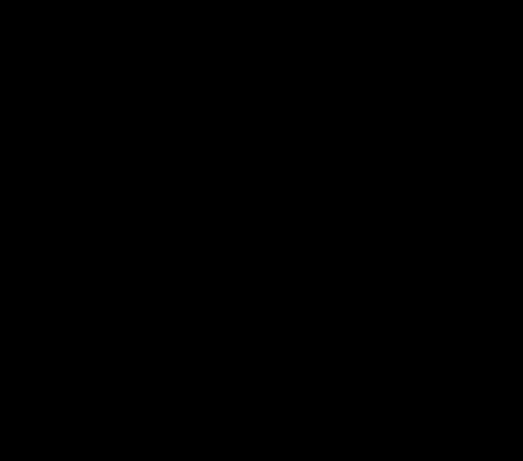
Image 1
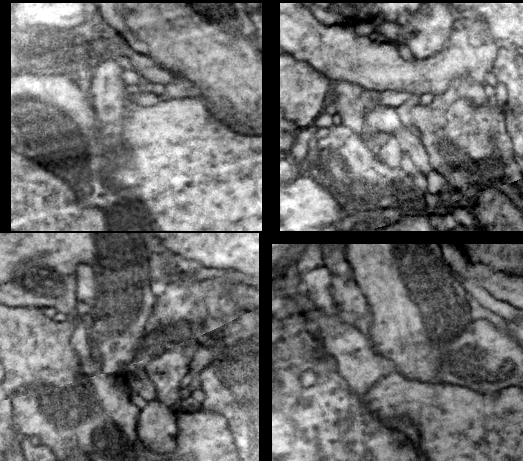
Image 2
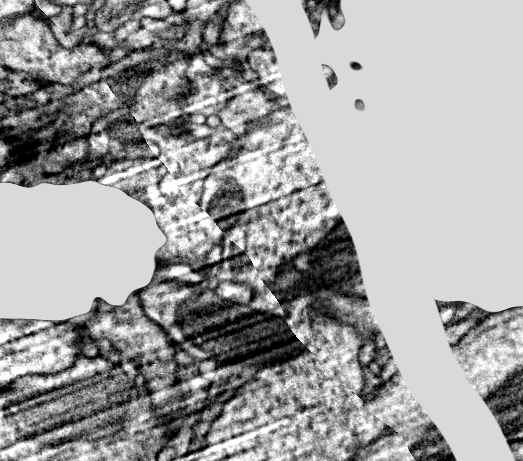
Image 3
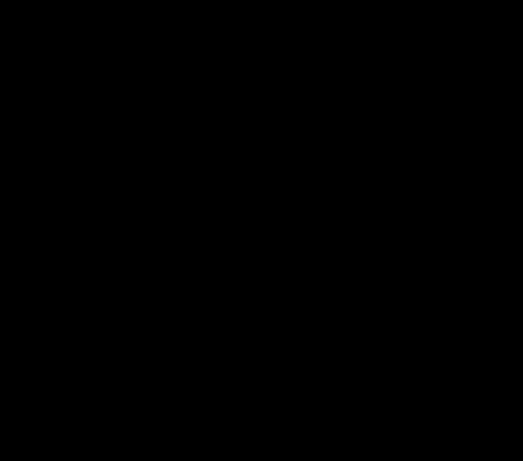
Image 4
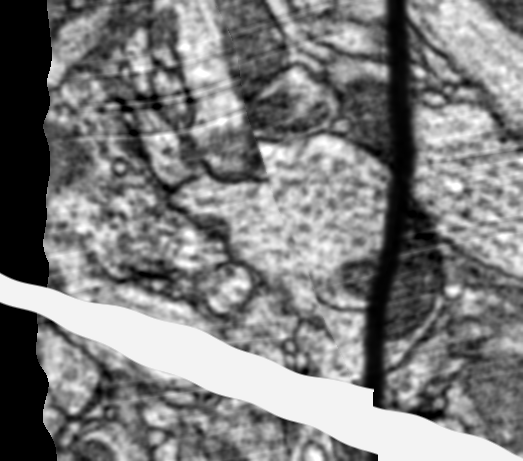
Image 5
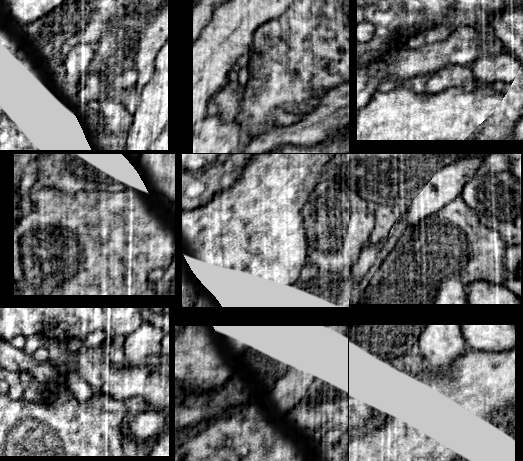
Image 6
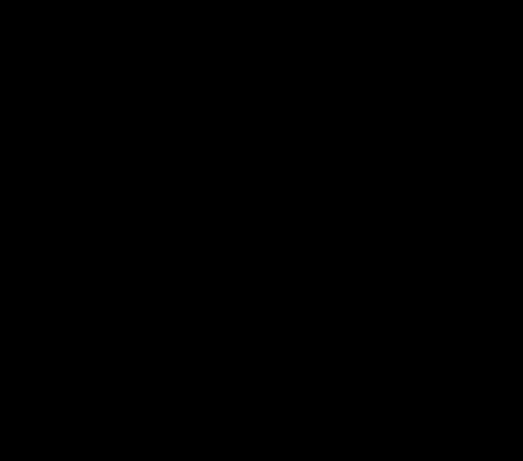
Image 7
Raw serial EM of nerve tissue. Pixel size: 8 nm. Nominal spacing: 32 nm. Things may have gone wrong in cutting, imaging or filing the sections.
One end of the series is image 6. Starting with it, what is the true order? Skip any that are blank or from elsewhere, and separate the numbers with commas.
6, 2, 5, 3

